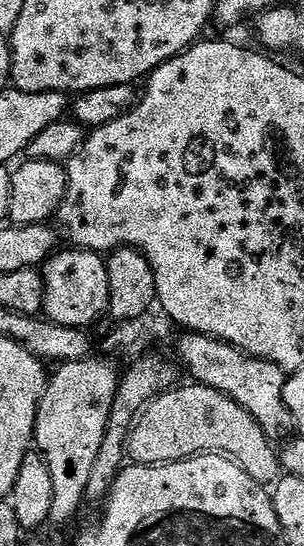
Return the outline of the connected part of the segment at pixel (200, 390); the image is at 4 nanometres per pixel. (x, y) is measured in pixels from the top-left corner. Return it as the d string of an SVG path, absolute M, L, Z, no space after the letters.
M199 383L189 384L181 384L160 394L159 398L147 405L144 412L137 417L132 433L128 436L129 458L137 465L169 465L171 461L186 461L190 457L205 453L230 455L236 464L244 468L246 475L250 475L250 479L265 487L275 486L282 476L280 455L277 446L263 433L254 417L224 393Z

